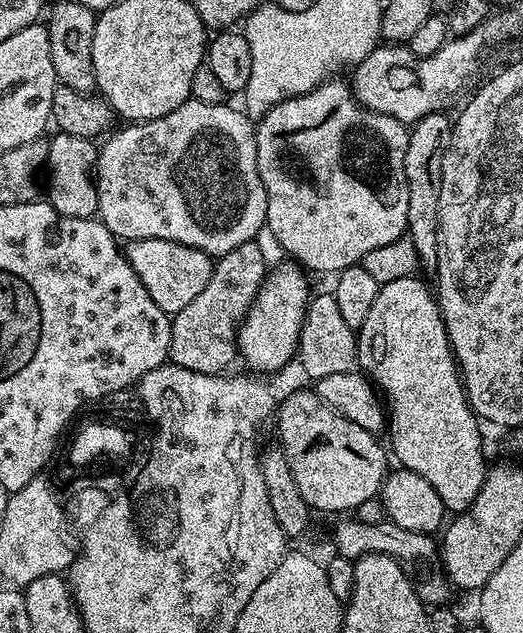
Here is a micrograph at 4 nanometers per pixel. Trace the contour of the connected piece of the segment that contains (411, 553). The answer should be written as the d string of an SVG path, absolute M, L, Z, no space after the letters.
M351 519L351 521L342 521L335 527L334 545L338 548L335 549L337 556L346 557L351 562L355 562L369 553L388 555L392 559L396 559L396 563L400 563L404 575L408 575L408 579L414 585L423 605L442 607L449 602L446 600L449 599L450 593L452 594L452 586L442 567L439 542L429 533L404 531L404 527L396 527L396 523L392 523L389 519L375 525Z

